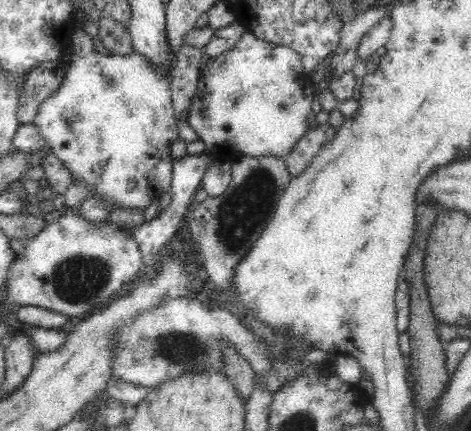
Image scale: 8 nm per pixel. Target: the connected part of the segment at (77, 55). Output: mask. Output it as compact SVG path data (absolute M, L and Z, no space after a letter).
M76 29L70 35L70 43L72 43L70 53L73 53L74 57L72 57L72 61L68 62L64 80L54 94L51 94L45 101L40 102L38 113L33 123L36 125L40 136L44 138L45 144L50 146L50 151L58 156L58 159L64 163L64 167L70 171L72 183L85 181L85 183L89 184L89 187L91 187L90 199L92 197L108 199L112 203L112 212L120 207L134 207L144 211L148 205L157 204L164 193L170 194L172 187L173 158L170 152L174 141L180 138L178 136L177 124L175 123L176 116L174 115L174 108L172 108L171 81L173 78L174 70L172 70L172 67L174 67L174 64L171 64L171 67L167 68L169 69L168 74L162 74L162 72L156 70L156 66L152 66L152 62L148 62L148 59L136 51L128 56L110 54L110 52L108 52L108 56L102 55L94 50L93 38L86 34L84 29Z

